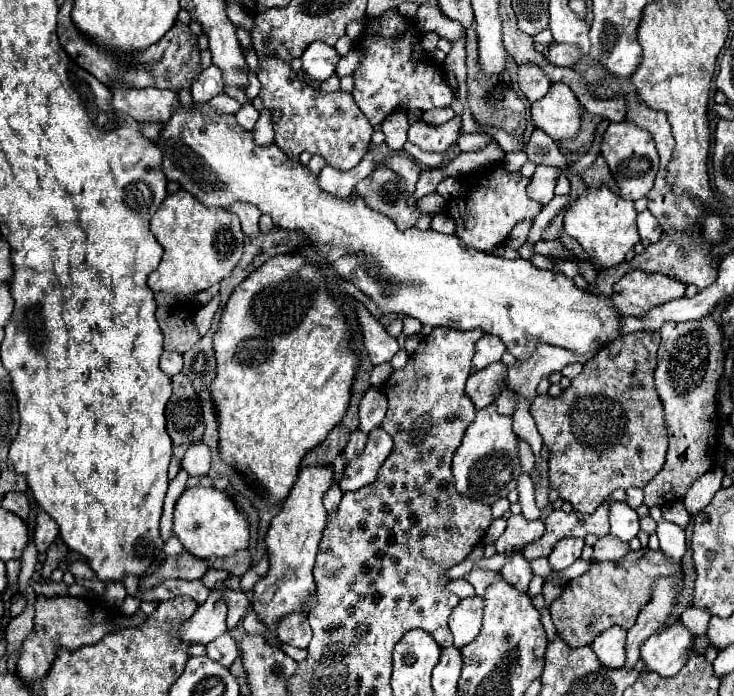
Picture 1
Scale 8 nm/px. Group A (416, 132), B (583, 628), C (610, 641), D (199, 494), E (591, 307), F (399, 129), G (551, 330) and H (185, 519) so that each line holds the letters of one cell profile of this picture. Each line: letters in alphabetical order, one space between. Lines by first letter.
A
B
C
D H
E G
F

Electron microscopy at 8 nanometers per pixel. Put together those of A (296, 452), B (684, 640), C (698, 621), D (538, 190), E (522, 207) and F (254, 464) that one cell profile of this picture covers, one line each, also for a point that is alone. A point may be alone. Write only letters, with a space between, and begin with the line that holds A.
A F
B
C
D
E

